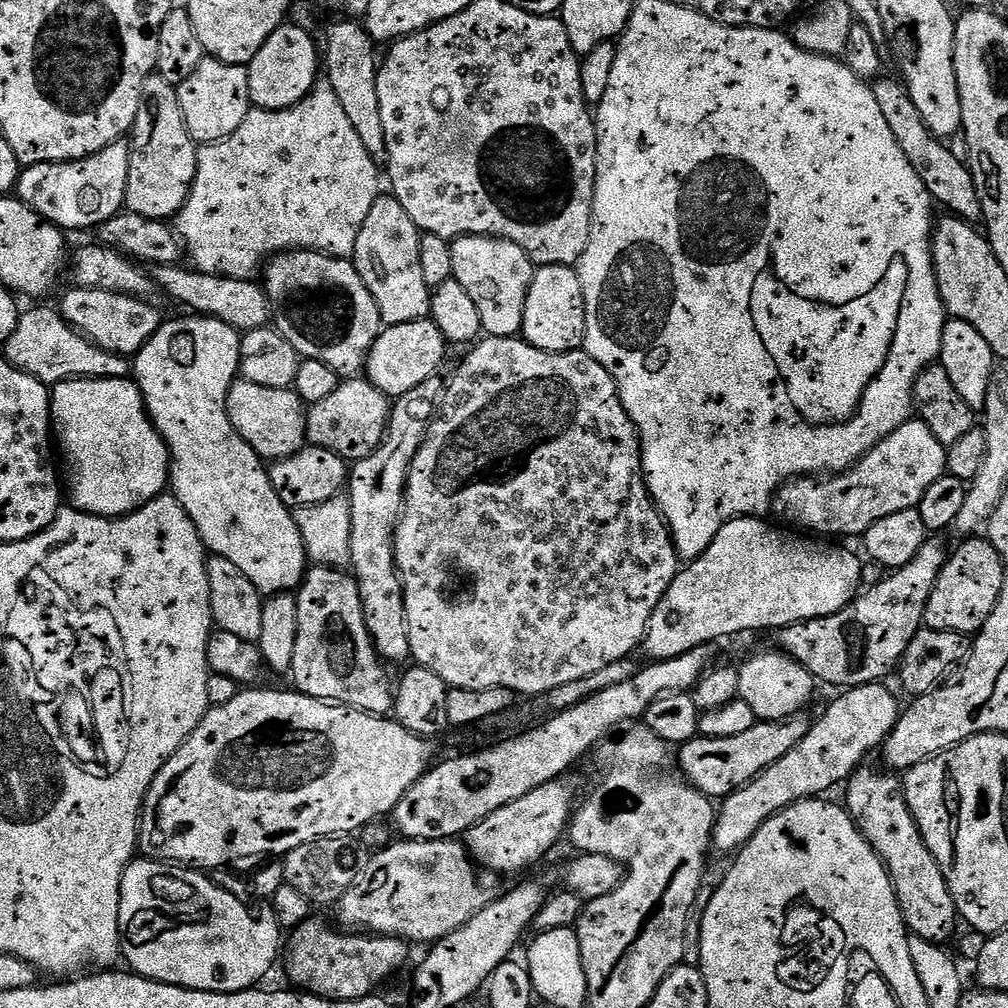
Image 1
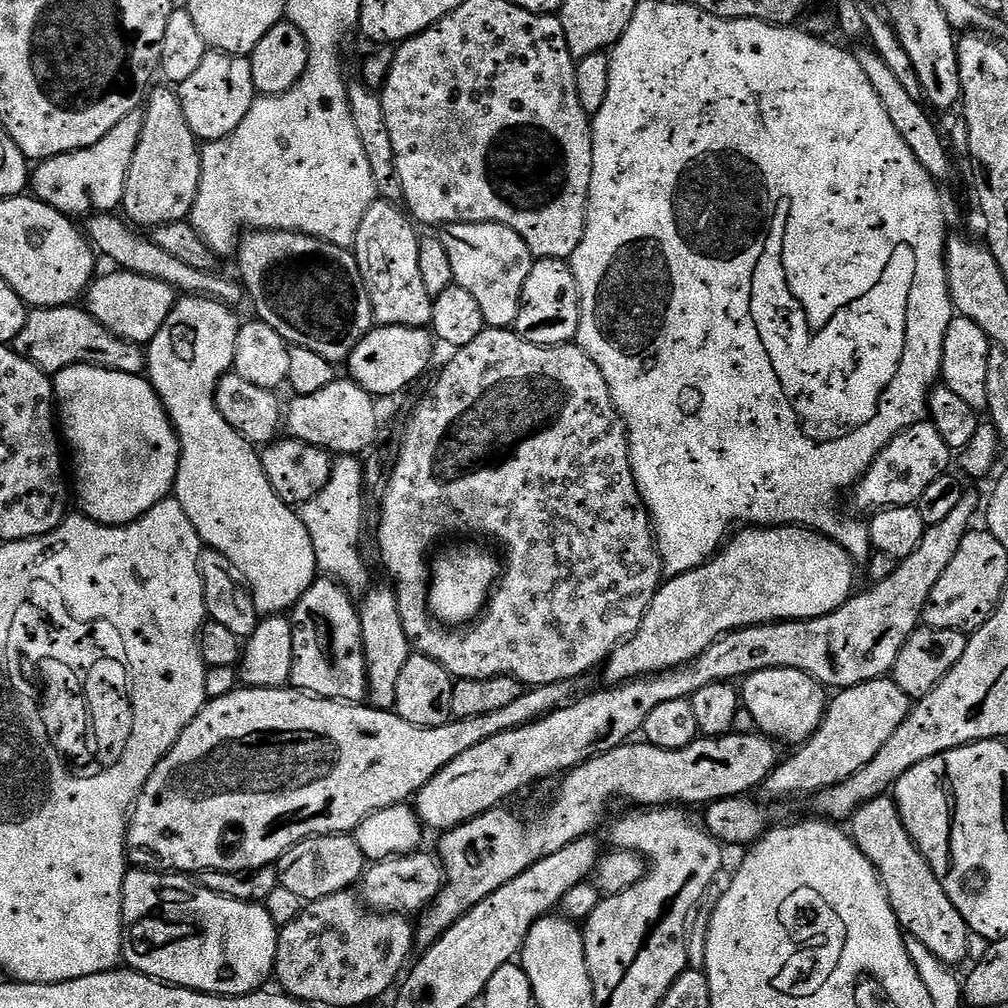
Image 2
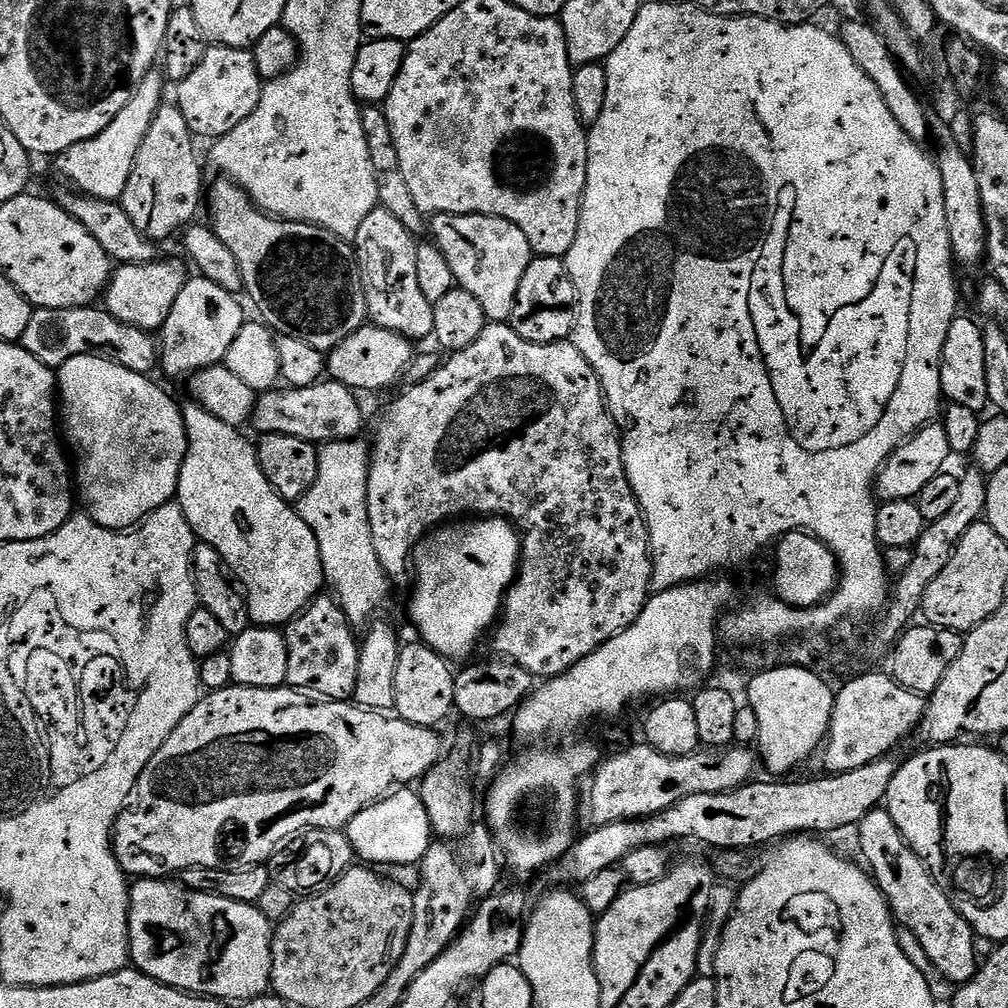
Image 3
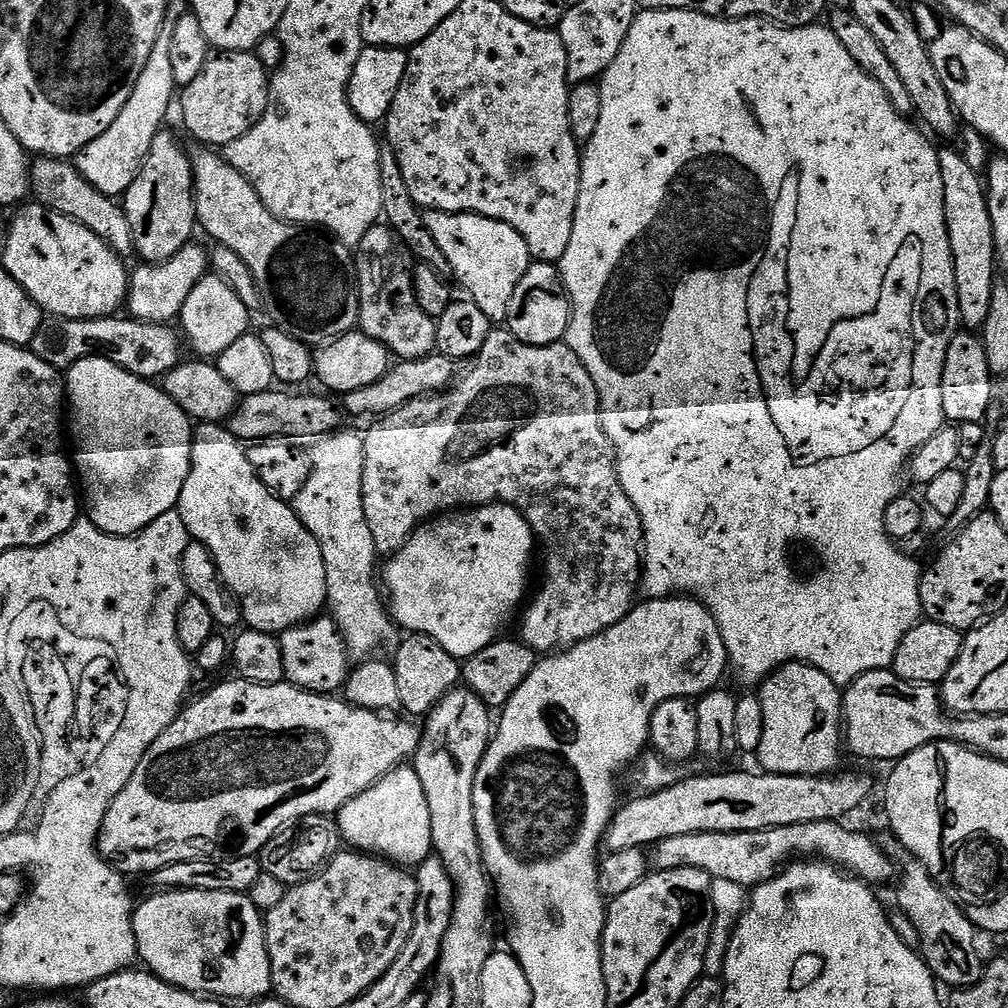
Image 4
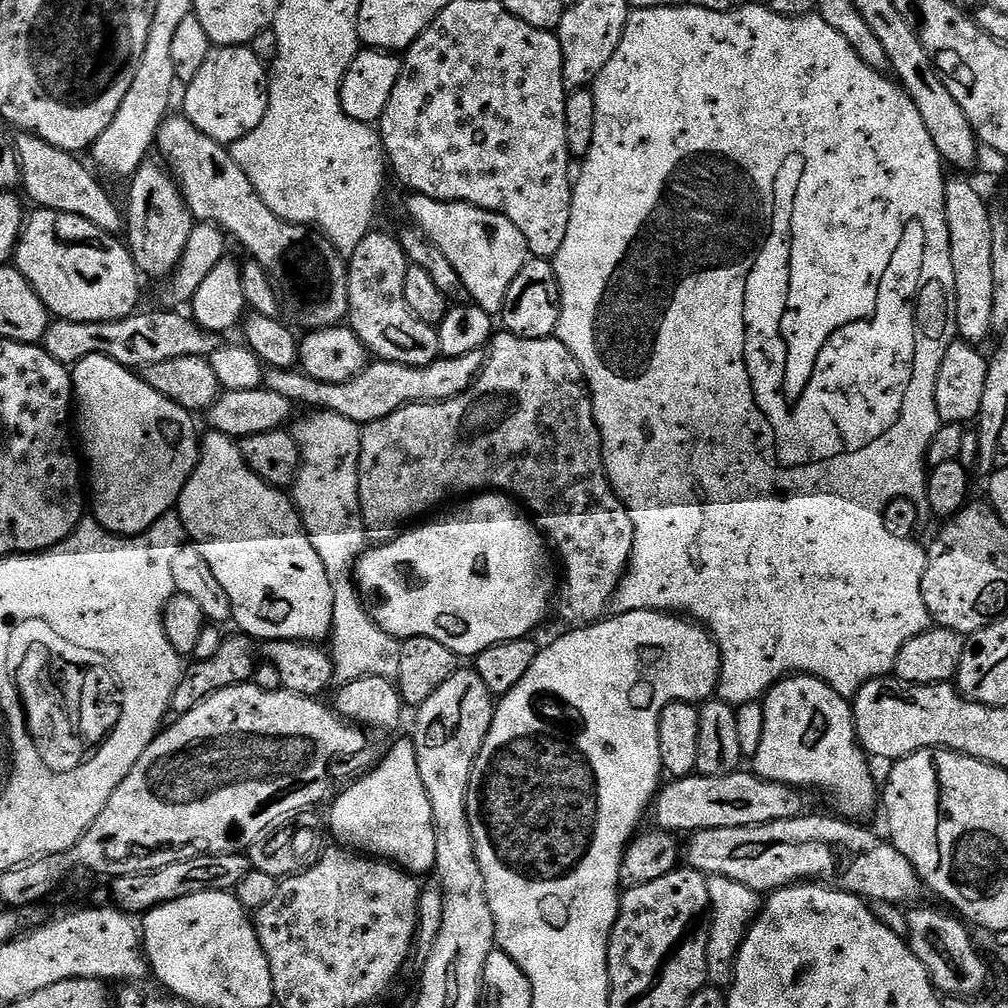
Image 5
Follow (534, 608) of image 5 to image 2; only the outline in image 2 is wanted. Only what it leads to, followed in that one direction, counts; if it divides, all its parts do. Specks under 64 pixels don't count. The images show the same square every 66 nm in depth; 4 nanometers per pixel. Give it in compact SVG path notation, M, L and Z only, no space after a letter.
M464 542L461 548L448 548L437 560L430 564L430 583L428 586L428 611L445 626L467 626L484 611L489 596L502 571L501 561L492 552L479 548L479 543Z

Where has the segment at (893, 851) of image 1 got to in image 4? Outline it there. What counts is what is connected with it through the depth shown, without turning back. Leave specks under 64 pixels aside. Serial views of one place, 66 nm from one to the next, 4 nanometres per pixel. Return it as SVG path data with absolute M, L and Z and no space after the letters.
M916 862L909 865L900 880L900 889L896 892L895 907L914 924L920 939L919 955L924 957L924 963L941 985L949 984L947 987L952 990L974 986L984 975L985 969L982 960L980 964L980 952L976 949L976 925L964 917L960 905L933 883L925 868Z

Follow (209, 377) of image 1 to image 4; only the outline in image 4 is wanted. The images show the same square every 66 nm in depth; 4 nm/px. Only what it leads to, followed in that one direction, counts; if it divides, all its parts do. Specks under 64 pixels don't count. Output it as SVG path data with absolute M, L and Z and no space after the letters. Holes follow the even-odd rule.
M215 274L203 276L192 290L190 296L180 310L178 317L178 328L182 333L183 339L193 348L195 355L200 358L215 358L220 355L230 342L234 342L249 331L248 316L250 310L230 290L230 286L222 277ZM201 423L195 429L192 438L192 469L186 478L186 486L182 486L178 511L182 522L186 522L186 530L189 537L195 543L204 544L210 550L210 554L216 559L216 568L220 571L220 578L224 581L229 592L236 597L242 613L242 620L245 620L247 627L254 632L266 632L269 634L283 634L290 628L299 628L316 619L325 611L328 602L328 591L326 590L326 566L322 558L322 546L306 530L306 526L298 518L295 507L289 501L282 500L265 486L260 480L260 475L254 470L254 466L248 460L245 445L237 440L227 427L220 424Z

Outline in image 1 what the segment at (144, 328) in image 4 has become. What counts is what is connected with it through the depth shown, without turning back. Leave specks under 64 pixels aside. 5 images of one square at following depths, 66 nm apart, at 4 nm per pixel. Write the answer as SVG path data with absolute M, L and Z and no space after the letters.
M55 307L21 311L20 321L14 326L14 334L10 334L8 341L2 346L2 354L18 370L38 378L49 386L82 376L124 378L130 372L129 357L107 352L95 340L83 336Z

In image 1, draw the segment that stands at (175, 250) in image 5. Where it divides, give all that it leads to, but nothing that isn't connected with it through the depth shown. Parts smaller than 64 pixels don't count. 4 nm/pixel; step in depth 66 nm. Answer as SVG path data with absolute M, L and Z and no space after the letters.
M159 74L149 76L142 86L142 102L138 102L138 114L130 133L130 174L126 178L124 208L150 220L171 221L182 210L196 177L198 145L186 130L182 106L178 102L177 85L166 82Z

